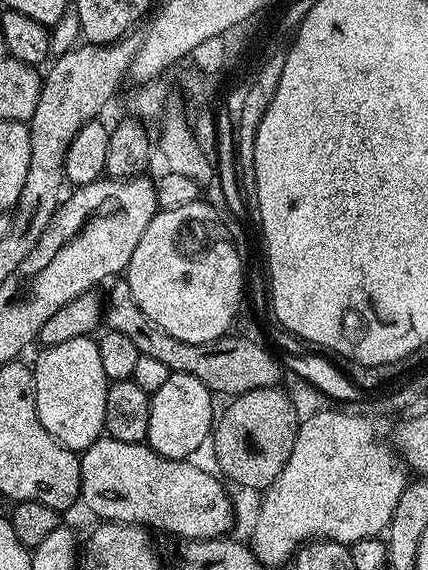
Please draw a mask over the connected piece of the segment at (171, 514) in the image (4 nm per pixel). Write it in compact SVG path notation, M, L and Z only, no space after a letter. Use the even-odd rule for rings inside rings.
M100 438L79 456L79 500L100 521L160 528L180 536L183 542L227 536L231 528L231 500L223 489L224 481L214 471L206 472L201 465L191 463L195 462L159 456L146 443L126 444Z

